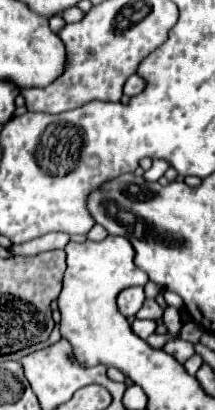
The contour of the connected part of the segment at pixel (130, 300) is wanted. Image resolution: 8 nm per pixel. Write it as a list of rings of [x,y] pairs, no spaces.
[[[141,286],[121,290],[119,296],[117,296],[117,308],[119,308],[119,312],[121,312],[127,320],[133,320],[133,318],[135,318],[137,310],[141,308],[143,302],[145,302],[145,294],[143,294],[143,288],[141,288]]]

